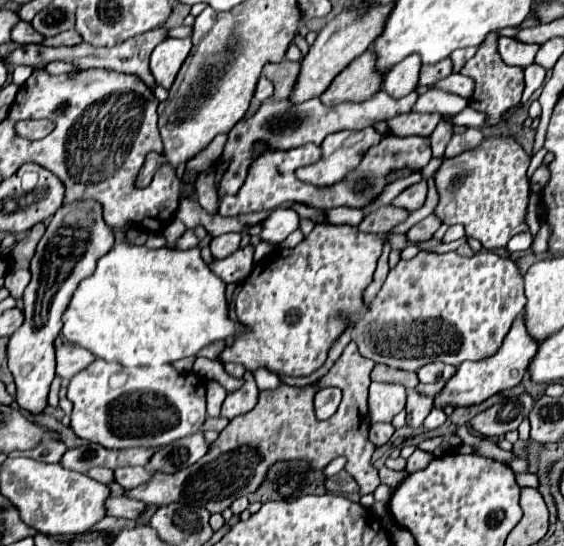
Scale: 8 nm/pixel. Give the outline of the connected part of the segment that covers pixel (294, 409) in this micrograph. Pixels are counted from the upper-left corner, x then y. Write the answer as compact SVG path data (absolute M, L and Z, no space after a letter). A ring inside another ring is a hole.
M350 341L342 353L342 357L334 363L334 367L320 379L318 387L290 387L290 385L282 385L274 391L260 391L260 399L256 403L256 407L240 417L234 417L228 425L228 429L224 429L218 439L208 447L208 453L198 459L194 465L190 465L188 469L182 469L178 473L154 473L152 481L148 481L148 485L140 485L140 489L132 489L128 491L128 497L136 497L140 501L144 501L146 505L156 505L156 507L164 507L170 503L192 503L192 505L200 505L204 509L208 509L210 513L222 513L224 509L228 509L232 505L232 501L236 501L238 497L244 497L248 493L254 493L266 479L268 469L280 461L306 461L310 465L312 471L322 471L330 461L334 461L336 457L346 457L346 467L344 471L350 473L364 491L374 491L380 485L378 479L378 471L372 467L372 455L374 455L374 445L368 441L368 429L370 429L370 421L368 421L368 385L370 385L370 373L372 367L376 363L360 357L358 345L354 341ZM322 387L340 387L344 391L340 409L326 421L318 421L314 415L314 407L312 407L312 399L314 393Z

